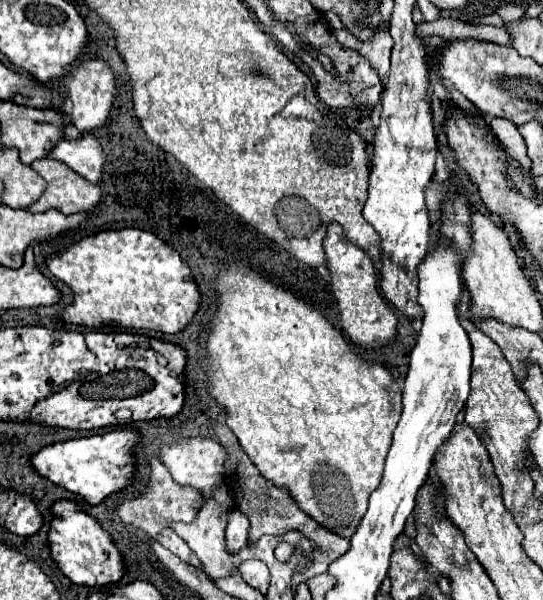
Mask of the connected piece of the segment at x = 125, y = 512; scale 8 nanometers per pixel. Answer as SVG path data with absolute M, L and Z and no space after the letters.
M151 458L151 478L149 478L147 488L145 488L135 500L125 500L123 504L119 504L115 512L117 512L117 516L119 516L123 522L127 522L127 524L131 524L131 526L147 532L151 538L155 538L157 542L161 542L161 544L163 544L167 550L171 550L175 556L179 556L179 558L185 560L187 564L193 564L195 568L199 568L199 558L197 558L197 556L187 548L187 544L183 544L183 540L181 540L179 536L175 536L175 532L171 532L171 528L167 528L167 526L169 526L169 522L191 522L191 520L195 520L195 516L197 516L197 512L201 510L201 506L203 506L203 496L201 496L195 488L177 484L177 482L171 478L167 466L161 464L157 458Z

